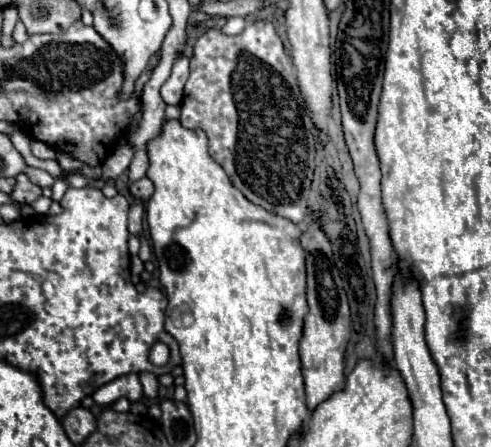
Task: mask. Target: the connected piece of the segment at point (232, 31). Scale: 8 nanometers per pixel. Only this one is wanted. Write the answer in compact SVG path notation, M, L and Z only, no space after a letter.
M227 18L227 22L223 24L221 32L227 34L227 36L237 36L237 34L243 32L243 28L245 28L245 20L243 18Z

